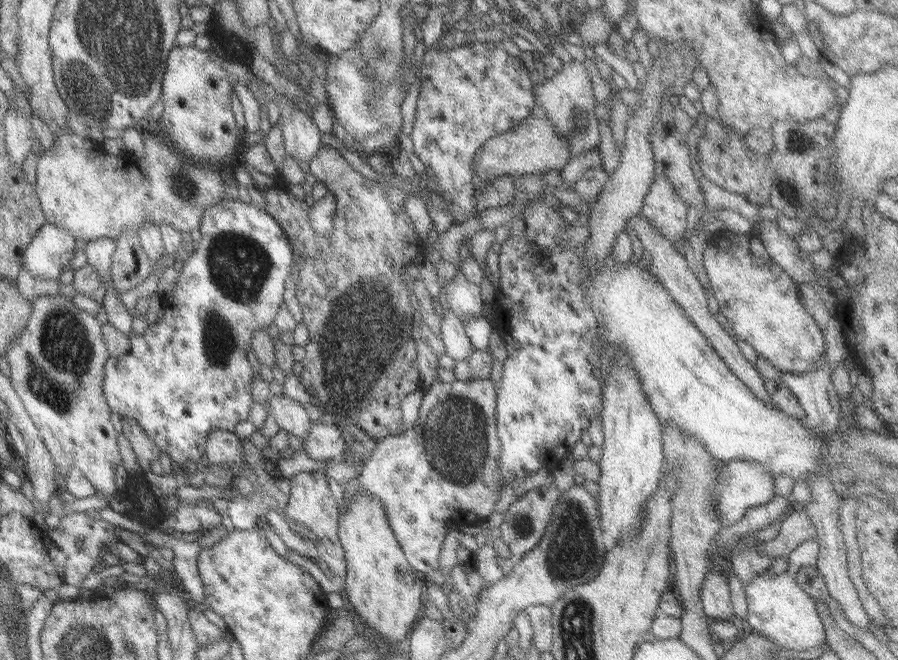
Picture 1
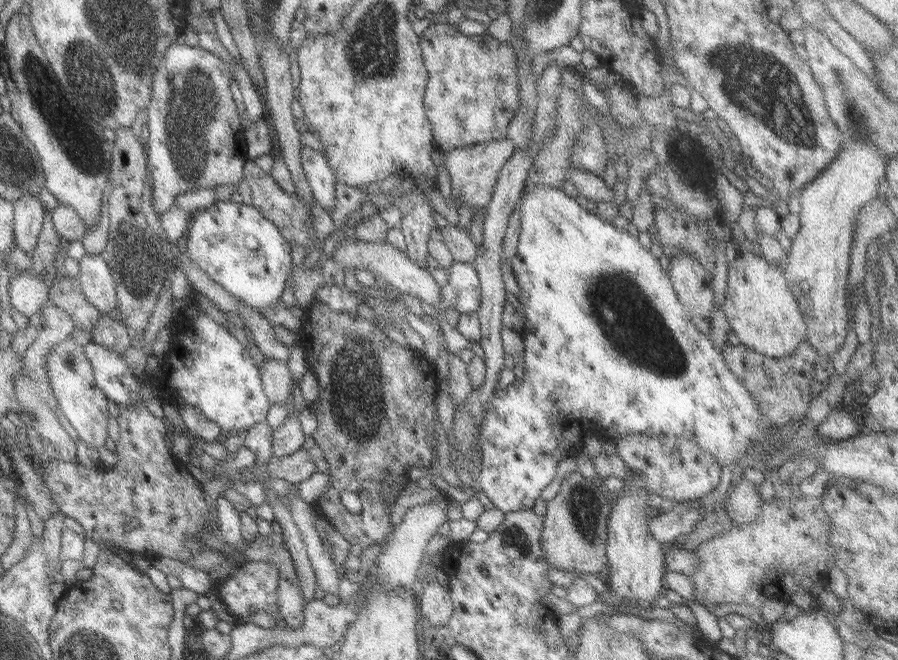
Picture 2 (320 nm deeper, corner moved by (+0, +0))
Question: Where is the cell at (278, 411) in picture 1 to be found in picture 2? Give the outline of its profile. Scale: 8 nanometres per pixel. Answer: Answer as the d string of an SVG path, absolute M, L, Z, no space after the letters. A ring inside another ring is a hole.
M264 357L258 367L260 385L268 404L284 404L289 397L292 380L286 363Z

